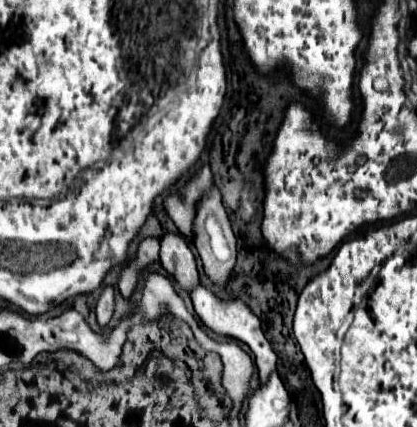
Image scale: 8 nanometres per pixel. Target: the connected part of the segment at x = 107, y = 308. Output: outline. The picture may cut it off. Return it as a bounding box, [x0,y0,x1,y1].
[95,287,115,329]

